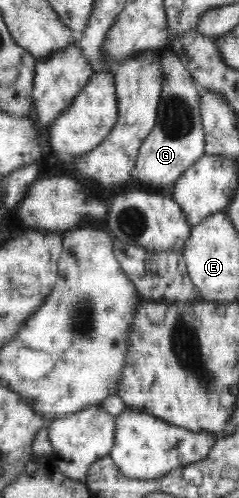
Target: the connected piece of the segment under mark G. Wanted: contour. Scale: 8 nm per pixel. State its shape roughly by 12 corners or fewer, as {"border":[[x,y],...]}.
{"border":[[164,51],[136,177],[172,185],[204,155],[200,87]]}

